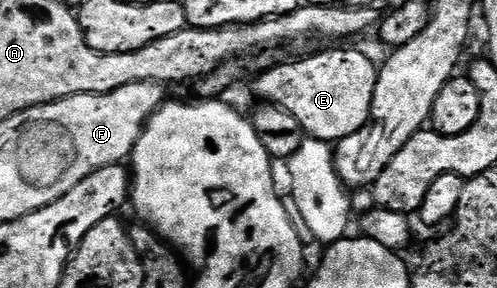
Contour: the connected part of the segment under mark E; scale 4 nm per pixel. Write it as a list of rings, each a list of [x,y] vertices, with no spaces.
[[[326,50],[264,71],[255,80],[254,90],[263,103],[292,112],[309,137],[337,144],[369,122],[378,72],[376,62],[374,66],[373,60],[358,50]]]

